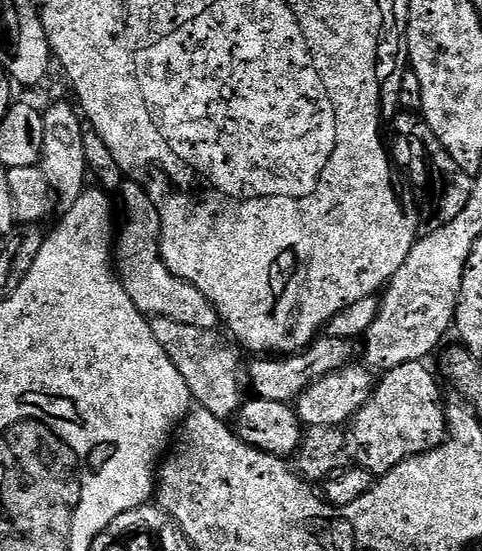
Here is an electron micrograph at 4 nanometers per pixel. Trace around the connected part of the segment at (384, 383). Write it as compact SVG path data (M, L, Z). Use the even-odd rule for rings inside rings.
M425 361L404 363L387 369L381 375L369 402L372 408L364 412L364 420L372 420L372 432L352 434L357 449L366 457L365 469L381 476L406 458L415 454L427 454L441 446L448 437L447 403L442 403L442 390ZM383 376L383 378L382 378Z

